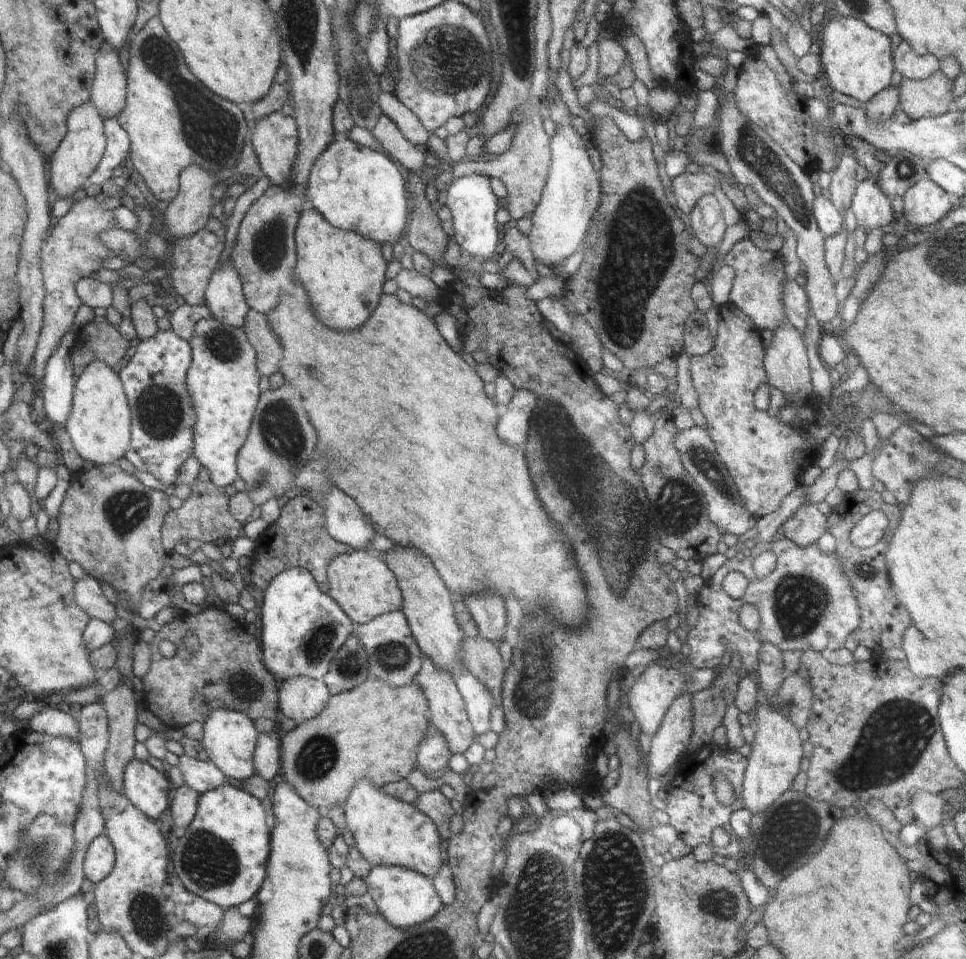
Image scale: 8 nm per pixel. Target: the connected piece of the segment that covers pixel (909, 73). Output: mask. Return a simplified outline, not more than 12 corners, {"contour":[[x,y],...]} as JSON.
{"contour":[[906,40],[893,50],[896,72],[925,79],[939,69],[936,56],[916,56]]}

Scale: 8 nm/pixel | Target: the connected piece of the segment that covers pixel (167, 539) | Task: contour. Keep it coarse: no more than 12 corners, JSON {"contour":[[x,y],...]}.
{"contour":[[202,467],[172,510],[164,550],[193,538],[236,540],[242,524]]}

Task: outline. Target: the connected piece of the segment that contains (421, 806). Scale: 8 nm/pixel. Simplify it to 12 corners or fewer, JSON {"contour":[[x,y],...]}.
{"contour":[[444,790],[421,793],[414,806],[453,837],[452,800]]}

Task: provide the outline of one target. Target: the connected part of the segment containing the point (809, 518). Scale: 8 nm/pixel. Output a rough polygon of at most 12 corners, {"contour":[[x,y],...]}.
{"contour":[[805,502],[781,531],[798,546],[824,534],[824,514]]}

